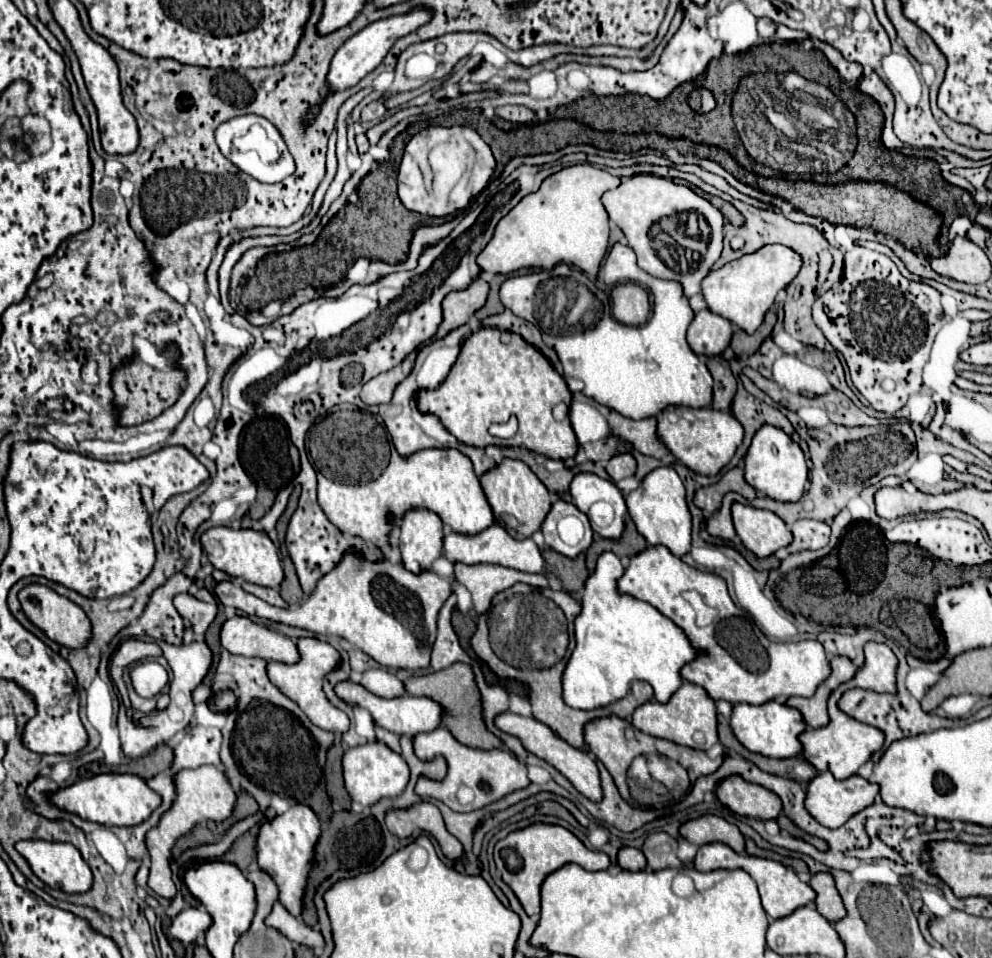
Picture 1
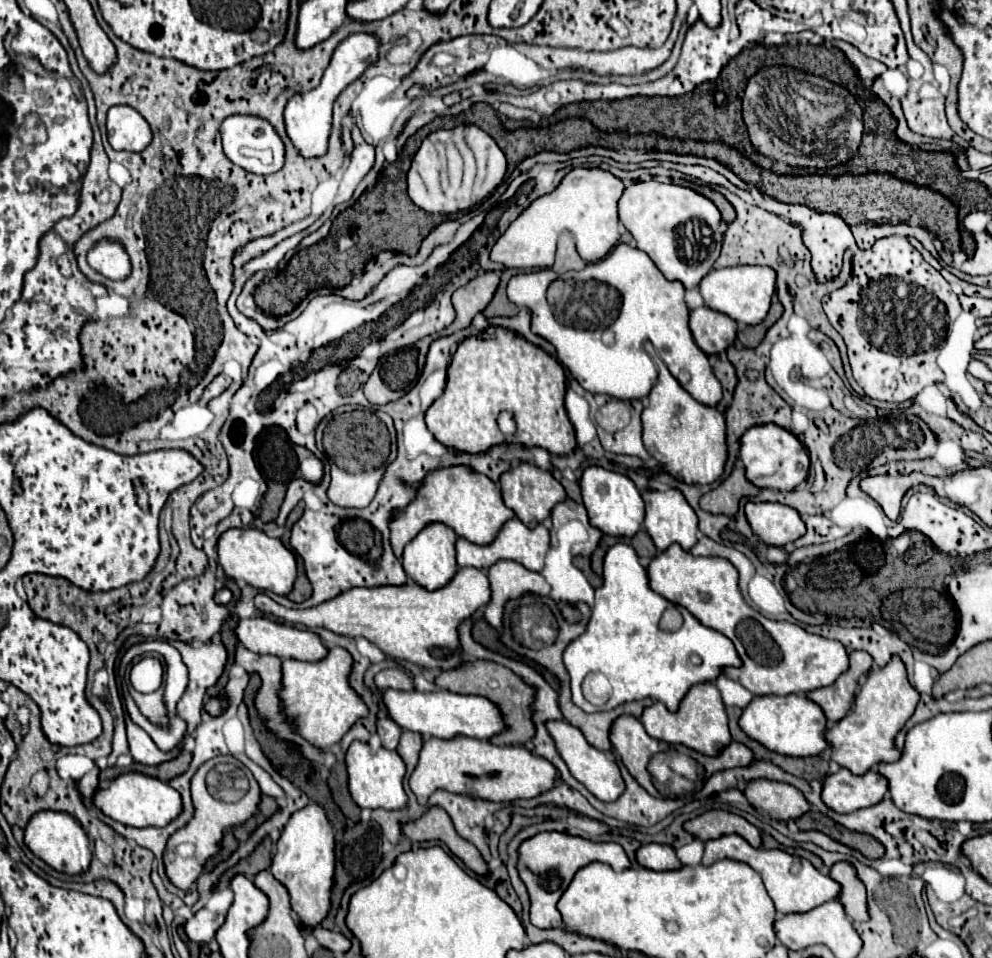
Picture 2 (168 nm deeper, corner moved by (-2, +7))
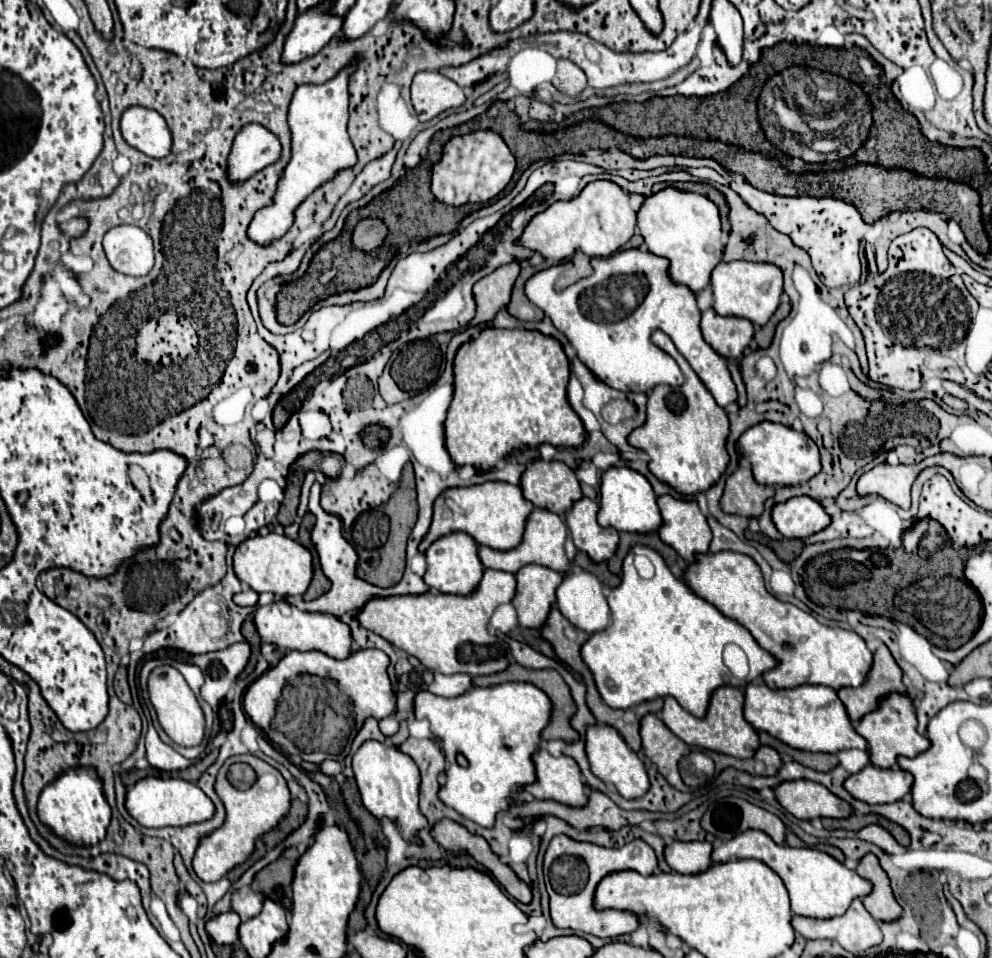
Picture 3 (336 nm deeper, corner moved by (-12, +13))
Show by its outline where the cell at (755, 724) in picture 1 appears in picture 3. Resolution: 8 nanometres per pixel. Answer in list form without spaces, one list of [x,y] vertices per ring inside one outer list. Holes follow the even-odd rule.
[[[765,684],[745,688],[745,720],[757,728],[765,730],[767,734],[775,736],[777,740],[789,744],[797,750],[807,752],[841,752],[849,748],[865,750],[867,742],[861,738],[845,712],[845,706],[837,698],[837,692],[827,686],[797,686],[789,690],[773,690]]]

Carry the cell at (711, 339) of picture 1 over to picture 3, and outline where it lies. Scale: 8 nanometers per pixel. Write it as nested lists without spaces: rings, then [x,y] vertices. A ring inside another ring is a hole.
[[[713,308],[703,312],[701,330],[705,342],[725,358],[741,358],[753,338],[753,324],[747,318],[719,316]]]

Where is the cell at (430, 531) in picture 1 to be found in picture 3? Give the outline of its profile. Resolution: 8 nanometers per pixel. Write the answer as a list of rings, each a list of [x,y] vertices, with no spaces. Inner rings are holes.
[[[451,532],[437,538],[425,552],[425,584],[437,592],[445,594],[469,594],[483,576],[483,564],[477,556],[477,542],[465,532]]]

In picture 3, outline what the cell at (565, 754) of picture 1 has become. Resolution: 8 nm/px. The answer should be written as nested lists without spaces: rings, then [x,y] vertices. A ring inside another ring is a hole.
[[[593,724],[593,728],[587,728],[587,734],[585,734],[585,752],[587,752],[587,758],[589,758],[591,772],[597,778],[601,778],[603,782],[615,784],[617,792],[623,798],[639,798],[639,796],[643,796],[647,792],[649,778],[647,778],[645,766],[639,760],[639,756],[623,742],[623,738],[617,734],[615,728],[601,726],[601,724]]]

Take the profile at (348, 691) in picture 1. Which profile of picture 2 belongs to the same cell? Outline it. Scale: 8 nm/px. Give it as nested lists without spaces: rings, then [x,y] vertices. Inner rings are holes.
[[[385,690],[383,702],[385,702],[391,718],[401,728],[419,732],[425,738],[435,736],[435,738],[449,740],[459,734],[459,736],[489,740],[507,728],[501,708],[485,696],[463,696],[463,694],[455,694],[449,690],[437,690],[437,692]]]

